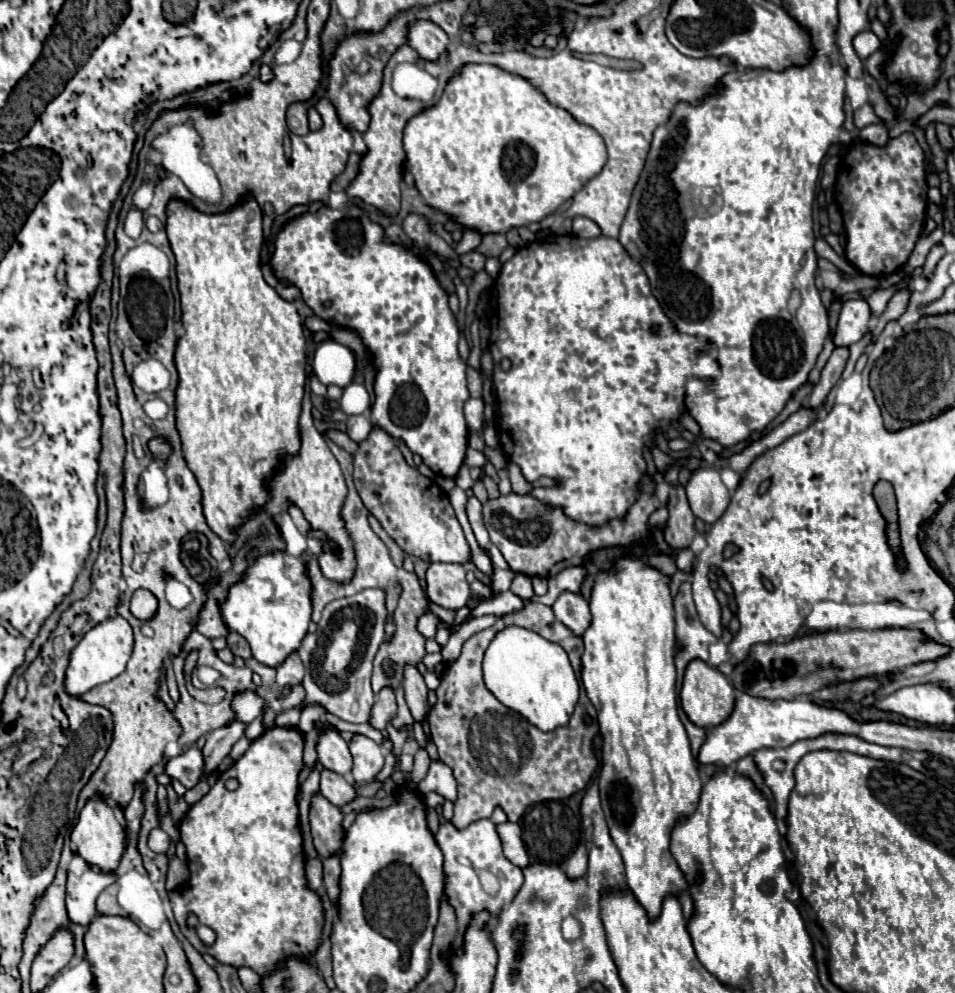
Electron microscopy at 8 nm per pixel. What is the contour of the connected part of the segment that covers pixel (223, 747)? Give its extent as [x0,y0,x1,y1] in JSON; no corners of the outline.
[202,721,246,771]

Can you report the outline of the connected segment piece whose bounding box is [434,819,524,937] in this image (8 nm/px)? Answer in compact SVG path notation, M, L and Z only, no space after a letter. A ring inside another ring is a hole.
M478 819L464 829L456 829L450 821L446 821L440 825L440 829L434 837L436 837L440 851L444 853L444 865L442 865L444 895L446 895L446 901L454 907L456 921L458 921L458 935L462 937L466 933L474 913L488 911L490 917L496 917L502 911L502 907L514 899L514 895L518 893L518 889L524 881L522 871L502 855L502 845L500 845L500 837L496 833L496 825L490 819ZM480 869L492 873L498 879L500 891L496 897L492 897L484 891L480 877L478 877Z

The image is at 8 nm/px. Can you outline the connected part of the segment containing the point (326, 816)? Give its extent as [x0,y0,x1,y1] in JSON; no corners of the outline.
[310,795,344,859]

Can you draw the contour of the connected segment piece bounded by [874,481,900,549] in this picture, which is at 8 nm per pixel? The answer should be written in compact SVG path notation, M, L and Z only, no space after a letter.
M878 481L874 487L874 499L880 507L880 513L884 515L884 519L888 521L888 537L890 537L890 545L894 549L898 549L898 525L896 525L896 497L894 497L894 489L888 481Z

